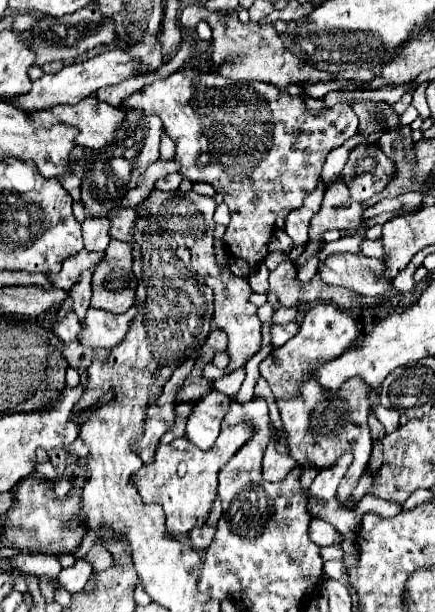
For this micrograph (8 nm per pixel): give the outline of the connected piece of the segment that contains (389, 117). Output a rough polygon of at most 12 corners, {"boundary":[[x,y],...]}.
{"boundary":[[351,103],[361,135],[397,129],[399,115],[389,103]]}

